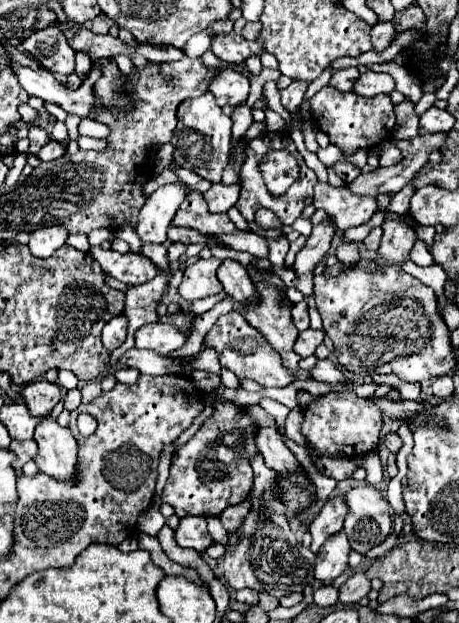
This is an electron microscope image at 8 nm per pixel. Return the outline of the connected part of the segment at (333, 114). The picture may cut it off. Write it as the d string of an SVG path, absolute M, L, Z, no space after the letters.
M324 86L310 98L312 116L322 132L330 136L330 142L339 146L346 154L352 154L360 148L378 146L382 140L392 136L394 130L394 106L386 94L374 98L358 96L356 92L340 92L332 86Z

